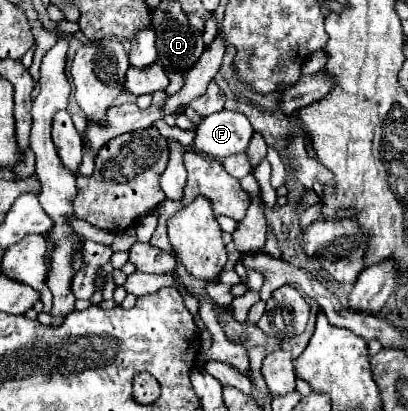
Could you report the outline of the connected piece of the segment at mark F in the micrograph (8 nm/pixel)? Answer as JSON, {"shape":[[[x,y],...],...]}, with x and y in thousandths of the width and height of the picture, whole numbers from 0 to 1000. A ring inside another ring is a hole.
{"shape":[[[539,268],[500,287],[480,316],[475,350],[515,380],[554,384],[583,370],[603,370],[623,316],[593,273]]]}

